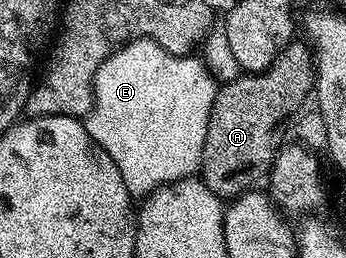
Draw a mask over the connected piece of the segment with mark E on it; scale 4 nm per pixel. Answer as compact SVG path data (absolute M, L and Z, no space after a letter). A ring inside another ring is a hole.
M135 38L121 49L114 50L101 68L97 68L93 89L95 102L85 118L87 131L95 145L105 148L109 160L117 164L122 186L131 193L132 199L142 200L157 188L192 177L200 169L209 112L217 89L217 81L202 57L165 52L165 48L153 40Z

